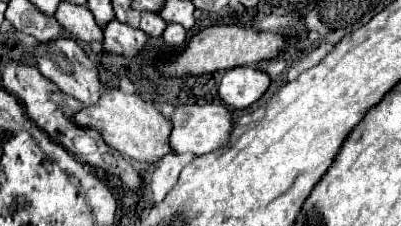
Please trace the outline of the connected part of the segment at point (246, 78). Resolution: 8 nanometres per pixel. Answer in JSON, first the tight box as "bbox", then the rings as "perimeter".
{"bbox":[219,66,269,108],"perimeter":[[[237,66],[225,72],[221,84],[219,84],[219,98],[235,108],[247,108],[255,100],[263,96],[263,92],[269,86],[269,76],[263,70],[249,68],[249,66]]]}

